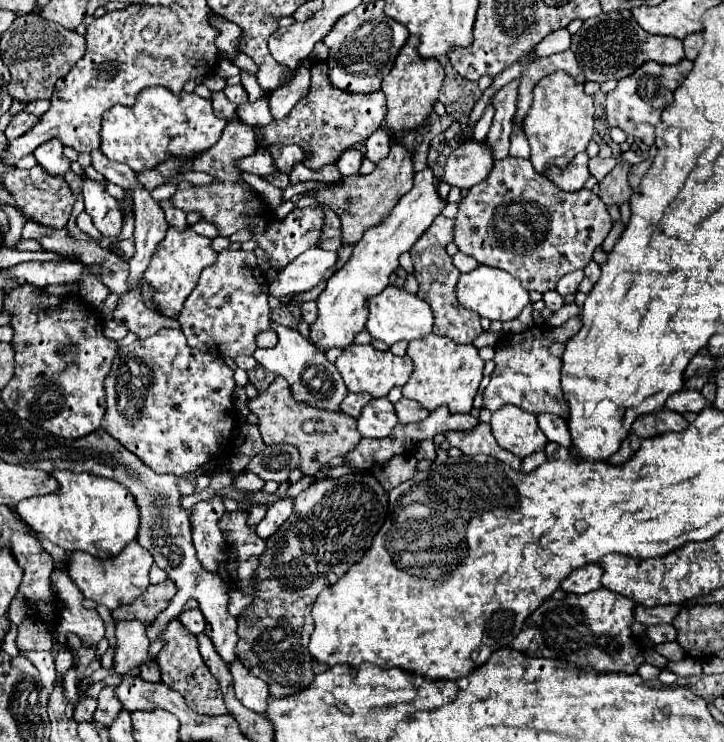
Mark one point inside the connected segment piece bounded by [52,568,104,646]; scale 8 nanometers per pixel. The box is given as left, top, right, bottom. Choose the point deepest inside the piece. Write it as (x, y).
(86, 624)

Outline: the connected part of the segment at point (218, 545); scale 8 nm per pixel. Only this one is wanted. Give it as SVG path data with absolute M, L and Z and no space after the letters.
M212 496L204 502L198 502L190 512L190 528L192 528L192 544L196 548L198 560L204 570L218 574L220 560L226 556L228 544L218 528L218 518L222 518L224 504L222 496Z

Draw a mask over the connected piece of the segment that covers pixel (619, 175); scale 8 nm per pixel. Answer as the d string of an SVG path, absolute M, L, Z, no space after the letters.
M618 160L618 166L612 170L612 174L608 174L602 182L600 182L600 198L604 204L624 204L630 202L632 196L632 188L628 182L628 172L632 166L624 166L624 160Z

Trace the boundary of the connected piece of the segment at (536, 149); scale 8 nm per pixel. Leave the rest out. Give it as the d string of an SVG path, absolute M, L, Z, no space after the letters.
M558 70L544 76L534 86L534 100L524 118L524 132L528 136L534 164L538 174L544 174L548 168L564 168L578 152L584 152L594 134L594 98L584 92L584 86L578 84L570 74Z

